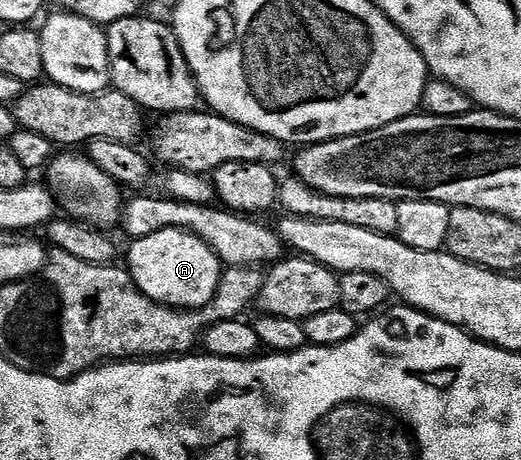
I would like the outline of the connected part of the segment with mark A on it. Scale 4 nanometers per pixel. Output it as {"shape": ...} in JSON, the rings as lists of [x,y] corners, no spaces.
{"shape":[[[184,229],[154,231],[154,235],[135,238],[128,249],[126,268],[134,283],[147,297],[173,309],[197,309],[218,291],[222,262],[201,237]]]}

